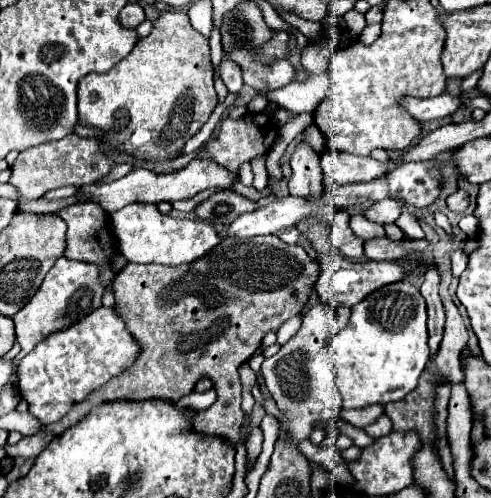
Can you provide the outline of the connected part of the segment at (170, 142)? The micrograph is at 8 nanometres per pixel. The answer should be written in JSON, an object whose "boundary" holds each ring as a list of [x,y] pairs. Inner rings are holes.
{"boundary":[[[164,12],[152,24],[154,24],[152,32],[140,42],[136,42],[136,50],[132,50],[128,58],[120,60],[118,66],[114,66],[106,74],[96,74],[96,72],[86,74],[78,82],[78,120],[80,124],[102,128],[106,132],[104,144],[108,148],[132,154],[142,160],[160,162],[180,156],[178,150],[186,144],[188,138],[192,138],[202,128],[202,124],[208,120],[210,112],[214,110],[216,92],[214,92],[214,70],[210,62],[208,38],[190,26],[188,14]],[[138,128],[148,130],[152,134],[150,142],[142,144],[140,148],[136,148],[130,142],[130,136]]]}

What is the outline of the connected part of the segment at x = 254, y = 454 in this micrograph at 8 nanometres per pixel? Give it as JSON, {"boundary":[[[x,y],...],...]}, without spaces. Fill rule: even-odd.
{"boundary":[[[254,428],[246,440],[246,464],[250,464],[254,458],[258,458],[262,450],[262,430]]]}

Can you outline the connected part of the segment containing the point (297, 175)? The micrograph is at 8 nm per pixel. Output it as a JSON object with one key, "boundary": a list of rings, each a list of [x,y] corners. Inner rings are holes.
{"boundary":[[[304,142],[298,144],[292,156],[292,178],[288,182],[290,194],[298,198],[318,198],[322,194],[322,170],[320,170],[320,156],[306,146]]]}

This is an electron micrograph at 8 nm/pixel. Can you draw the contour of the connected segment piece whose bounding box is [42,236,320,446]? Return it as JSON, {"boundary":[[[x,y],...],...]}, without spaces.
{"boundary":[[[256,236],[246,240],[224,238],[216,246],[216,250],[212,250],[204,258],[190,264],[182,264],[178,268],[168,268],[160,264],[126,264],[112,282],[114,296],[116,296],[114,308],[124,318],[130,334],[142,346],[142,354],[138,362],[128,372],[100,386],[100,390],[94,390],[86,398],[86,402],[76,404],[60,422],[52,426],[44,426],[42,430],[48,430],[54,436],[60,436],[68,428],[78,424],[84,416],[88,416],[94,406],[100,406],[104,402],[114,402],[114,400],[176,402],[182,396],[190,394],[194,384],[200,378],[208,376],[214,382],[218,398],[210,408],[200,410],[192,416],[192,430],[196,434],[224,438],[234,446],[240,440],[242,426],[246,422],[244,412],[240,408],[242,384],[240,384],[238,368],[262,344],[262,338],[268,330],[278,330],[288,318],[304,310],[312,294],[312,288],[318,280],[318,274],[320,274],[318,262],[310,260],[304,248],[288,246],[278,236]]]}

